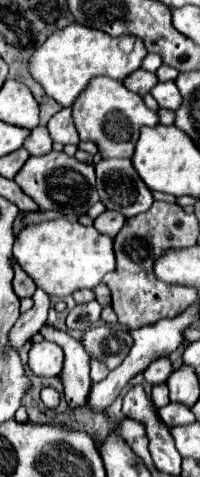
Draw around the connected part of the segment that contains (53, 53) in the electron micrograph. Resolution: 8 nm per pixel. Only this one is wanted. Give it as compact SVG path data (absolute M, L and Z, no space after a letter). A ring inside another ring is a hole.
M74 22L46 38L46 42L30 56L28 72L50 98L54 98L62 106L72 106L72 102L82 92L82 88L86 88L90 78L108 76L114 80L124 80L128 74L140 68L140 62L146 56L142 40L136 38L132 52L122 52L118 42L120 38L106 36L106 32L98 32L94 28L86 28Z

